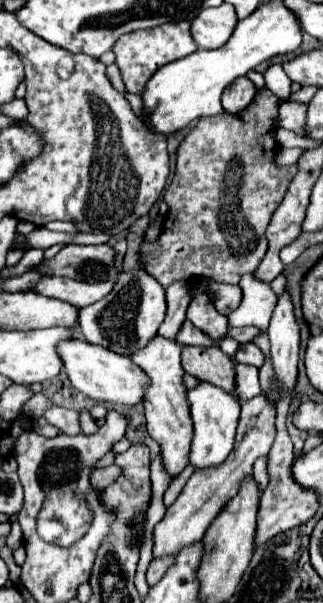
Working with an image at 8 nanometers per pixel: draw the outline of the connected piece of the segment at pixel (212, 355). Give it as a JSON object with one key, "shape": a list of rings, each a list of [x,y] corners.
{"shape":[[[183,346],[181,362],[187,374],[205,380],[223,388],[225,392],[233,392],[235,388],[235,368],[227,354],[223,354],[217,346],[207,348],[207,352],[199,346]]]}

